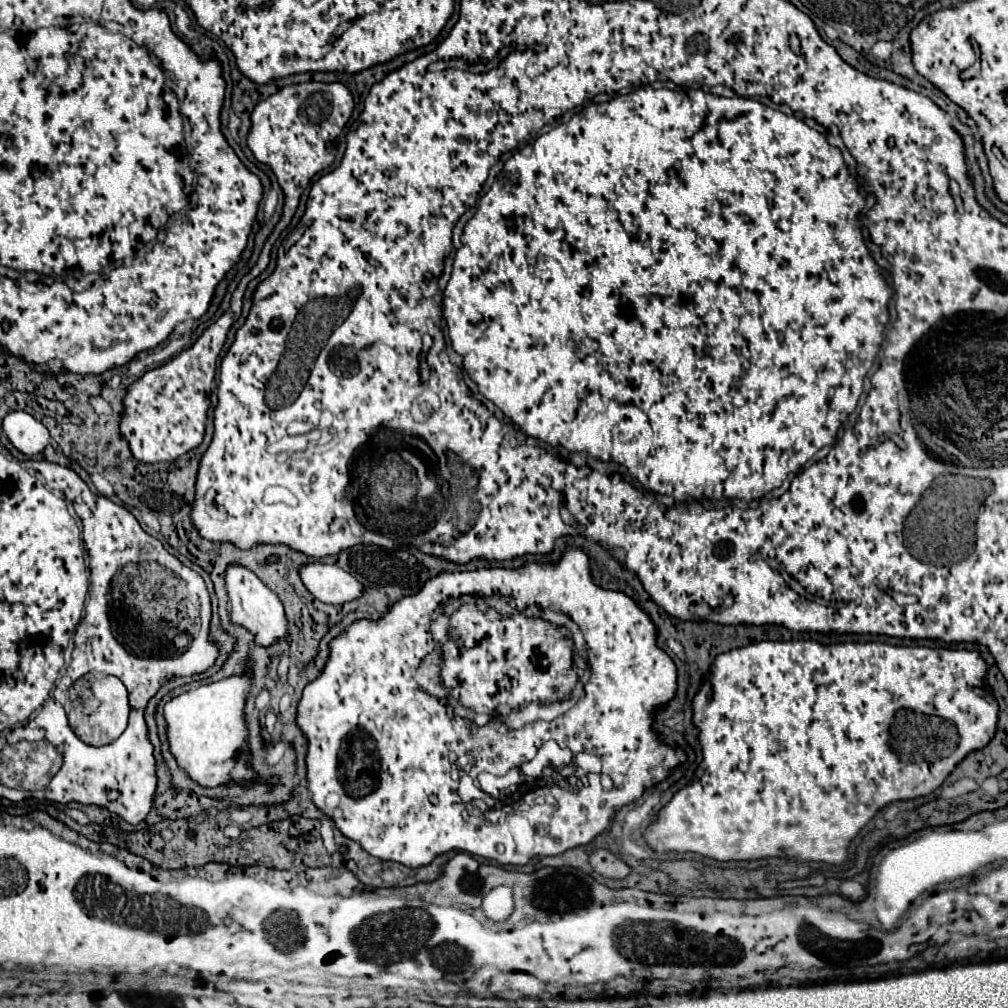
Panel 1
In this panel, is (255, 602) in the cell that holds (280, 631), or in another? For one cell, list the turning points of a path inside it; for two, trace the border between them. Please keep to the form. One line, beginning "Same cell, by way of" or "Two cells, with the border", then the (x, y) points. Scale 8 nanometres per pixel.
Same cell, by way of (268, 615)

